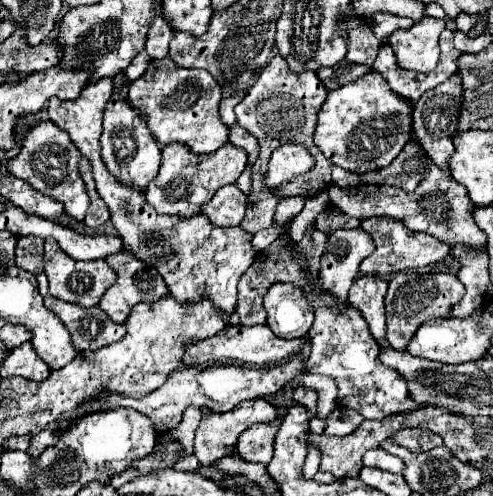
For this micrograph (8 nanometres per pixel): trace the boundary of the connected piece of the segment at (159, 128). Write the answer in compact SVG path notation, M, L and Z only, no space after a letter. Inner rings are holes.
M170 57L152 59L146 73L130 85L128 93L128 103L146 117L148 129L158 145L184 143L194 153L212 153L228 143L228 129L218 115L220 99L222 89L208 71L176 67ZM172 99L178 99L178 103Z

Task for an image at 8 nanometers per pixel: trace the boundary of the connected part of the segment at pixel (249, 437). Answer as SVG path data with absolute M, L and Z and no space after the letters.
M270 423L270 425L252 425L248 427L238 443L236 443L236 449L240 453L242 459L246 461L258 461L258 463L270 463L272 459L272 453L274 453L274 435L278 431L278 425L276 423Z

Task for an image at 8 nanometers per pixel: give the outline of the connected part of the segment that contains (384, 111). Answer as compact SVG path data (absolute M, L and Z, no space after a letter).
M370 71L356 83L328 91L318 111L314 145L332 165L350 173L368 173L388 167L412 137L412 111L414 103L410 99L396 95L378 71Z

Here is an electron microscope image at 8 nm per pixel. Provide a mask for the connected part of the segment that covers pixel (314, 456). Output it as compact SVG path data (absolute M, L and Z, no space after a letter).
M308 447L308 455L306 455L306 461L304 461L304 467L302 467L304 479L312 479L318 471L318 465L320 465L320 451L314 449L314 447Z

